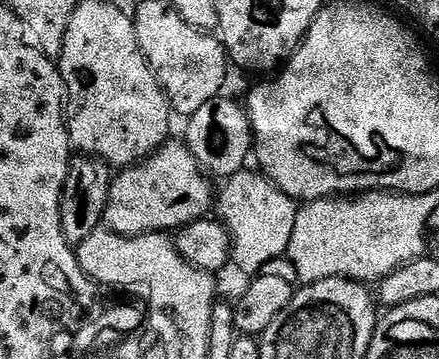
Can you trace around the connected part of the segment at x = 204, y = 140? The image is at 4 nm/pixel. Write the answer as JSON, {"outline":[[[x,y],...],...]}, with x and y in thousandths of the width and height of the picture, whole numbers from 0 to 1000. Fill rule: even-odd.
{"outline":[[[517,265],[487,270],[456,309],[431,318],[419,398],[437,421],[458,465],[481,496],[517,499],[533,482],[563,468],[560,446],[572,446],[579,412],[579,357],[560,318],[560,295],[549,279],[531,281]]]}

